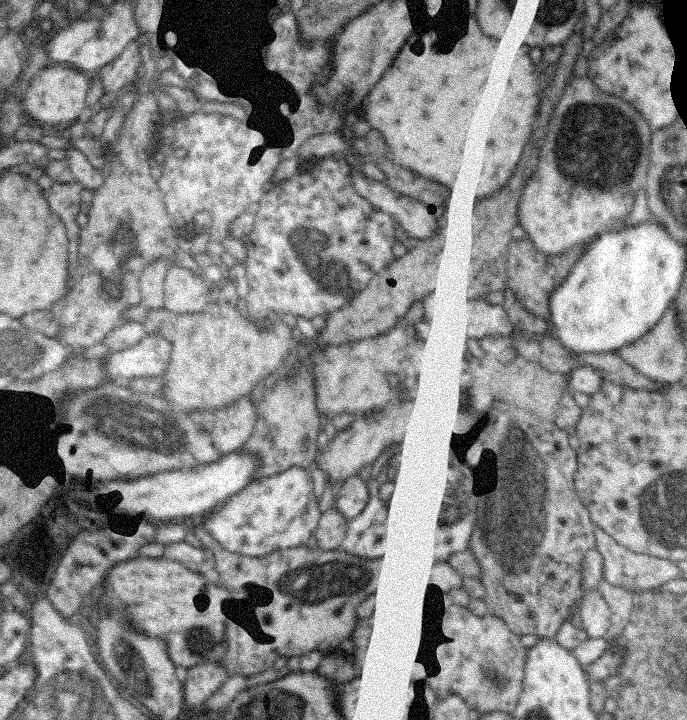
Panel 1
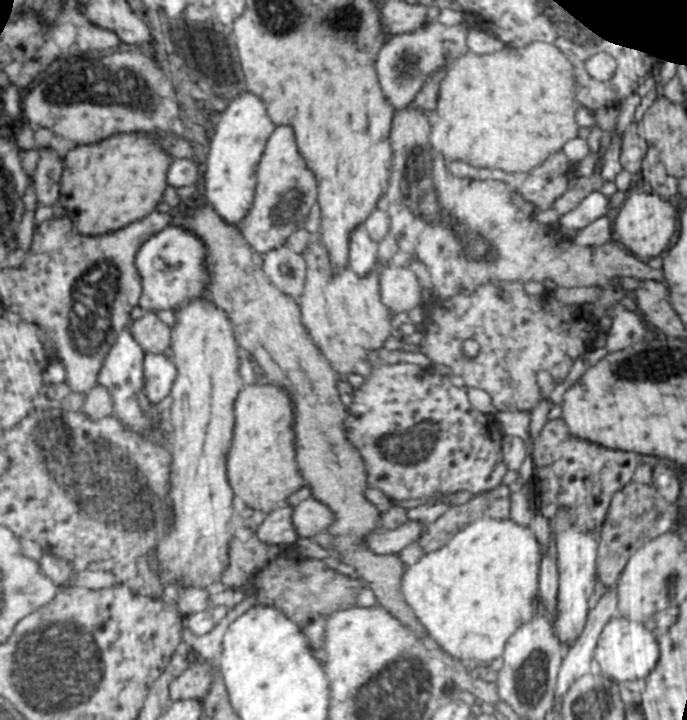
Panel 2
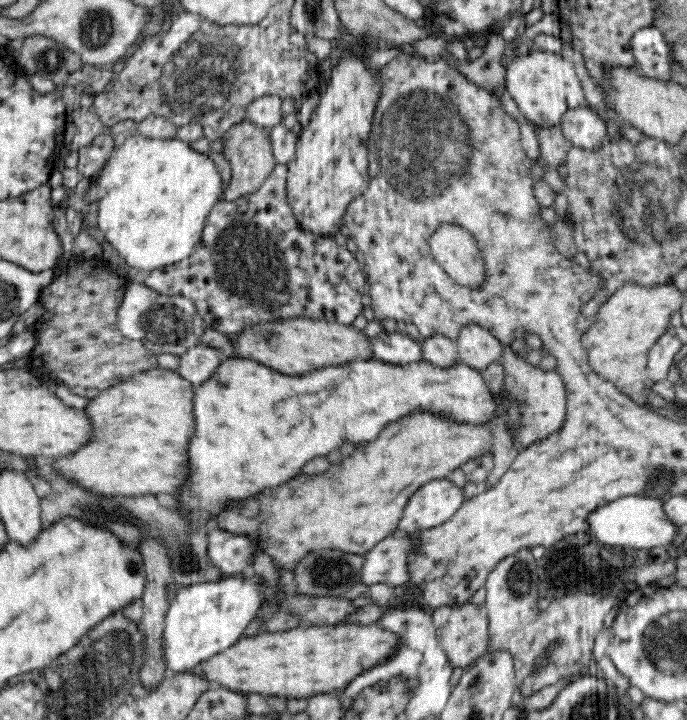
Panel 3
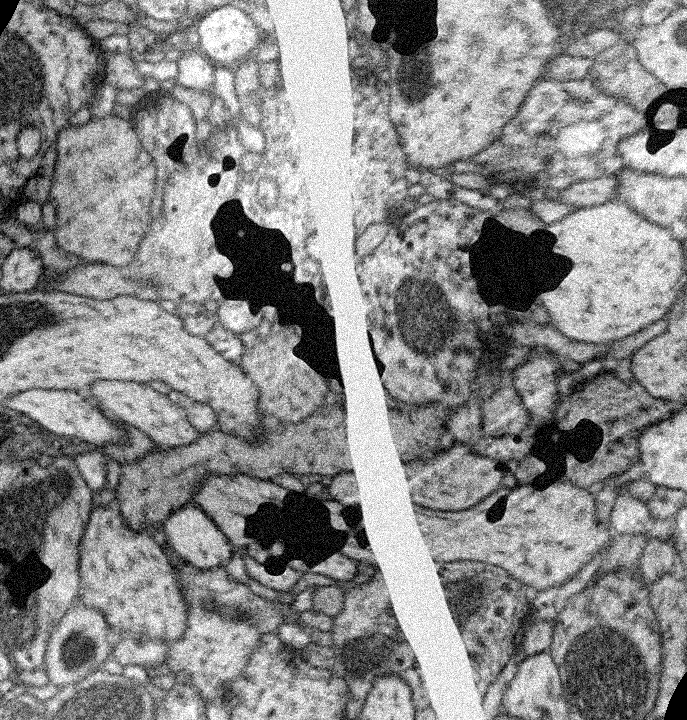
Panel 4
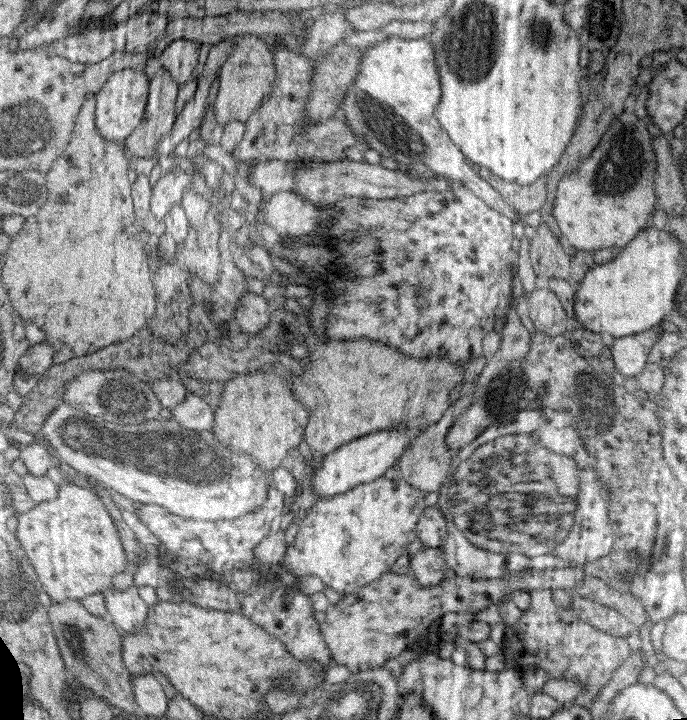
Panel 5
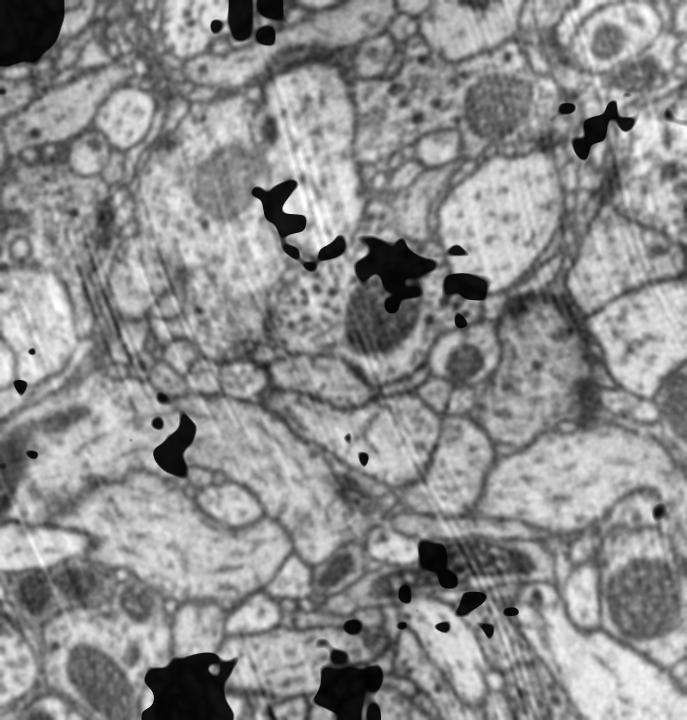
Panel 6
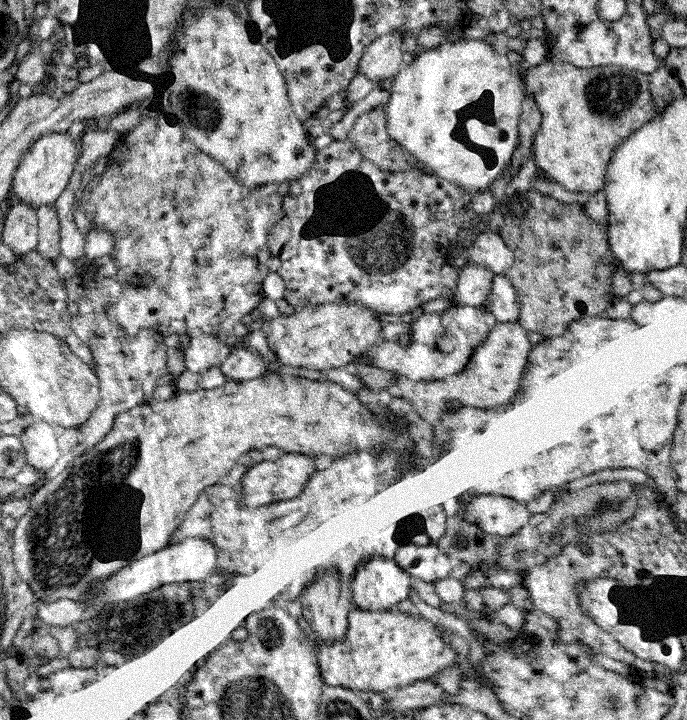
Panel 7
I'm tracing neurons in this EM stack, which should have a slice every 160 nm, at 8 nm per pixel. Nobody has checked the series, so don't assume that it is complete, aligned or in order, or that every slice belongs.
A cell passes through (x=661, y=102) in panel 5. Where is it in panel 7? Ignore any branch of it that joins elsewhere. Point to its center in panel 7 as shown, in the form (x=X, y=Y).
(x=574, y=31)

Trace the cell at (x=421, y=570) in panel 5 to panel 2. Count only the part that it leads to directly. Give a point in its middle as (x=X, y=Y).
(x=152, y=337)

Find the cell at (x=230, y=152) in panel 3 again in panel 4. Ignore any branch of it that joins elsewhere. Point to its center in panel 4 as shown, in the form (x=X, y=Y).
(x=517, y=223)

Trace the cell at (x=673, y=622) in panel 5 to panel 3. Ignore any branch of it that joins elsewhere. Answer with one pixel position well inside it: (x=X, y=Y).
(x=19, y=514)

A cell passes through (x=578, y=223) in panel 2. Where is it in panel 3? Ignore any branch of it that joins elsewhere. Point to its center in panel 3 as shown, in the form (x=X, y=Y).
(x=582, y=128)

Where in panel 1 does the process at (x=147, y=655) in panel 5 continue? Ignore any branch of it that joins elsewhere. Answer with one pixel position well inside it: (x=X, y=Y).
(x=164, y=598)

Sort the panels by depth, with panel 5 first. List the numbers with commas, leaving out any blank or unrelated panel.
5, 1, 2, 4, 7, 6, 3

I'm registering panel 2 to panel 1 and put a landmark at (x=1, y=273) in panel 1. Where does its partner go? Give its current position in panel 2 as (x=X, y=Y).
(x=489, y=95)

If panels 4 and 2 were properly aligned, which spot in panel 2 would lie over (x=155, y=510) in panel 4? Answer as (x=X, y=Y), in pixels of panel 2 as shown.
(x=173, y=227)

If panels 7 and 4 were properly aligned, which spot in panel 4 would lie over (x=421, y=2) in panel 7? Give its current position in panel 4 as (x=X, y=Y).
(x=681, y=171)

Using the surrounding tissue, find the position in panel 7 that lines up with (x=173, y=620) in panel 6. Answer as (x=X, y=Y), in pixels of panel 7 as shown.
(x=305, y=625)

